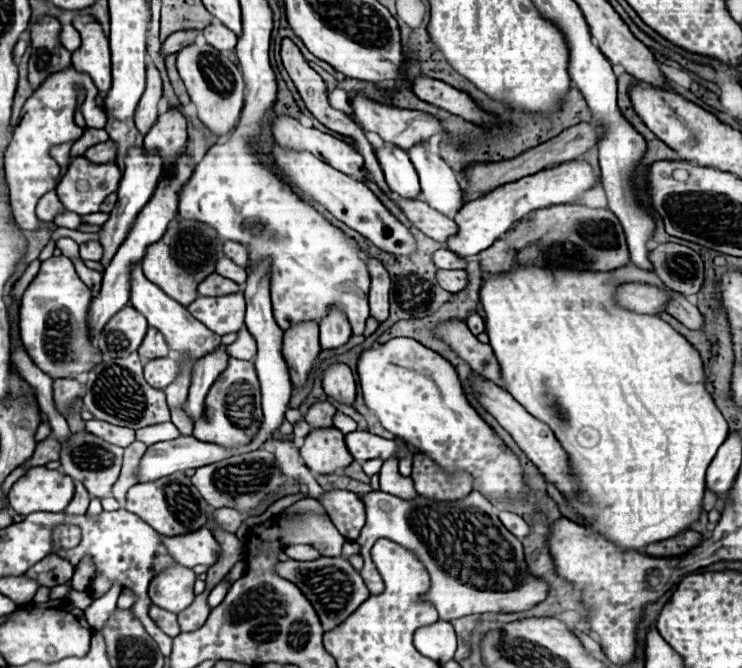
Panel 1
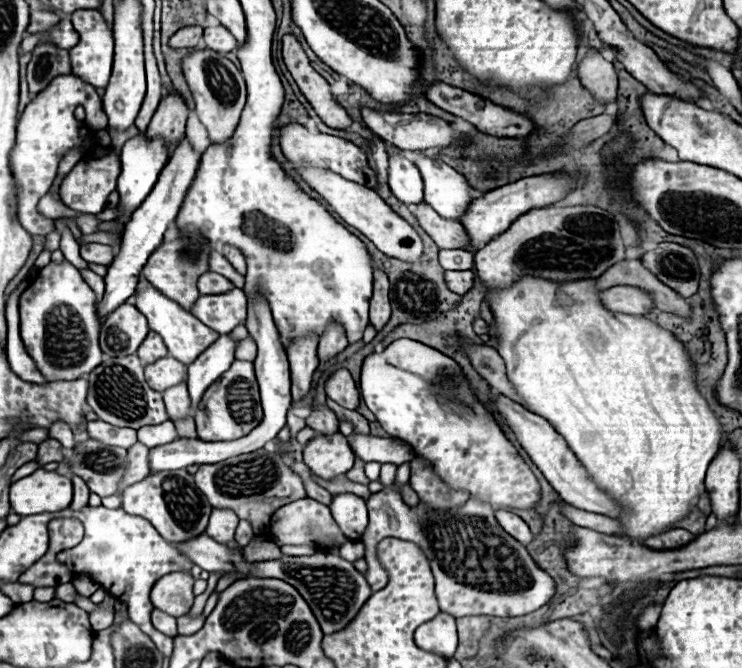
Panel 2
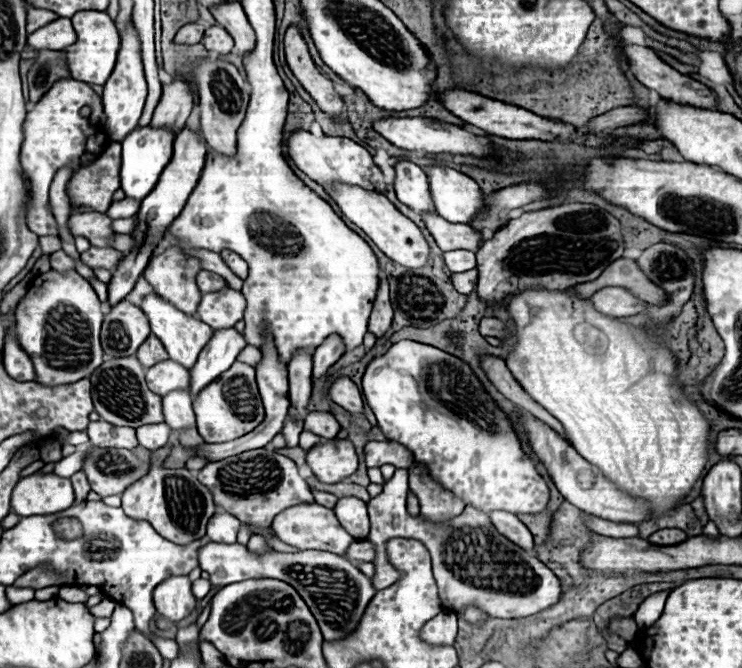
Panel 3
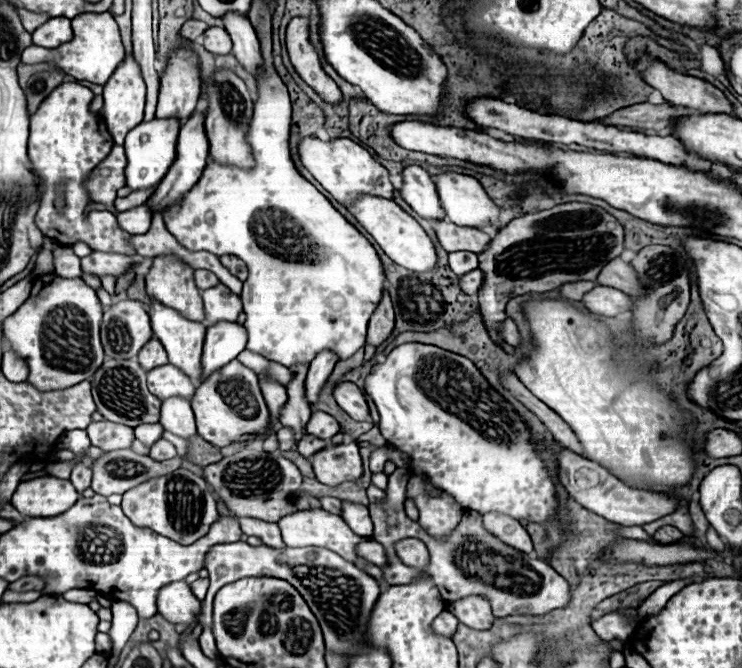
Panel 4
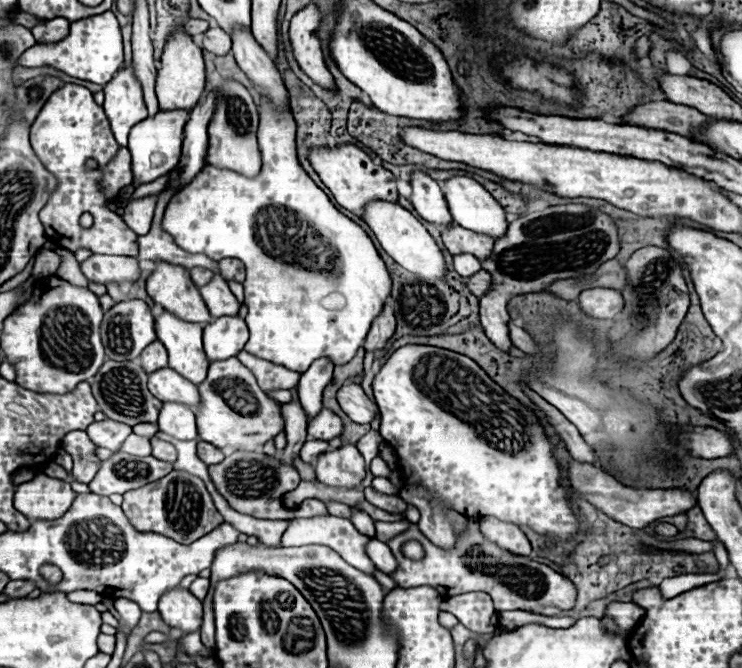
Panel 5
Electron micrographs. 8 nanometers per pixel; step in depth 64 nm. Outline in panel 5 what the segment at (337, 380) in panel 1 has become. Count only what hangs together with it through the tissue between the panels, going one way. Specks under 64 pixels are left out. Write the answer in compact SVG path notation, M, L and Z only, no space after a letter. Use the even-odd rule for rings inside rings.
M344 384L336 392L338 404L342 410L356 422L356 424L370 424L378 412L376 402L370 402L368 396L364 394L362 386L358 384Z

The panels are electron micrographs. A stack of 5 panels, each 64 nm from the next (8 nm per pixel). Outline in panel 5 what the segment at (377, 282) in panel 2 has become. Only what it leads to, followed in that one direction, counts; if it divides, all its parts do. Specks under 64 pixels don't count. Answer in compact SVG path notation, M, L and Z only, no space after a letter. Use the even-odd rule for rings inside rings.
M390 302L384 304L380 316L372 322L370 326L370 332L366 336L366 344L364 348L366 350L382 350L384 344L390 340L390 336L394 334L394 328L396 328L396 318L394 318L394 310L390 306Z

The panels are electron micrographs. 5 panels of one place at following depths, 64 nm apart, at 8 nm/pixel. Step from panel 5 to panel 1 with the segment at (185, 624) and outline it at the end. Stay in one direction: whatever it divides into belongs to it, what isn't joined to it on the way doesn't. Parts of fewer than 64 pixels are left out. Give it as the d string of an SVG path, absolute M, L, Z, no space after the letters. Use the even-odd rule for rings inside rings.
M172 566L158 572L148 588L152 602L160 608L168 608L170 612L182 612L194 600L194 582L196 574L182 566Z

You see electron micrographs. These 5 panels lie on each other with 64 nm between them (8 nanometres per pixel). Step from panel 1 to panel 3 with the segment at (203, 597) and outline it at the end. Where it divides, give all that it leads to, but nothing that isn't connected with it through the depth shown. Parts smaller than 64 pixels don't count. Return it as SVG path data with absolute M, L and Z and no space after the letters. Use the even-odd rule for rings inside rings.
M194 622L194 624L188 624L188 626L184 626L184 628L178 628L176 642L178 642L178 644L190 644L190 642L196 640L198 632L200 632L200 628L198 628L196 622Z

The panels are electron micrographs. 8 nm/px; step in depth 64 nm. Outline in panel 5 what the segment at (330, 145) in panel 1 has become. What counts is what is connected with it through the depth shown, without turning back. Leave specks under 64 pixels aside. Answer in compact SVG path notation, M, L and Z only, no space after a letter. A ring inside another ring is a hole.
M340 144L336 148L316 146L310 150L308 160L310 160L314 172L324 182L324 186L336 198L336 202L340 206L344 206L346 210L354 212L356 216L362 216L364 204L370 200L398 202L398 190L396 190L396 182L394 182L392 172L380 164L374 164L372 158L354 144Z

